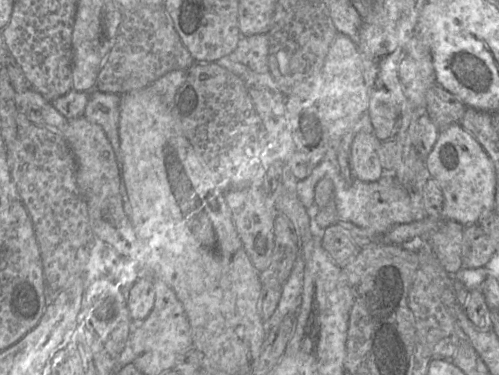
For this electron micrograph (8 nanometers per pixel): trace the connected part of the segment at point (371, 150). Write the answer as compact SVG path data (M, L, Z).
M356 133L349 156L352 176L364 182L377 181L382 173L379 150L380 140L374 133Z

